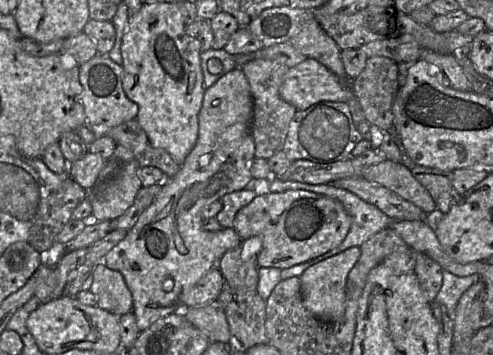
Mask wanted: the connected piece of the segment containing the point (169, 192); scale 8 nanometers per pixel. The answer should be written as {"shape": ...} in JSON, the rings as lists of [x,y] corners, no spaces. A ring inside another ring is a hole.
{"shape":[[[240,67],[227,72],[205,89],[198,114],[198,137],[193,149],[179,172],[163,181],[151,205],[103,260],[107,267],[123,275],[132,293],[133,312],[141,332],[158,319],[183,310],[184,297],[191,288],[210,270],[218,267],[219,260],[226,252],[241,245],[241,239],[233,228],[223,228],[217,232],[205,231],[202,228],[202,211],[224,195],[245,189],[252,179],[250,164],[255,158],[255,144],[251,135],[252,109],[250,86]]]}

